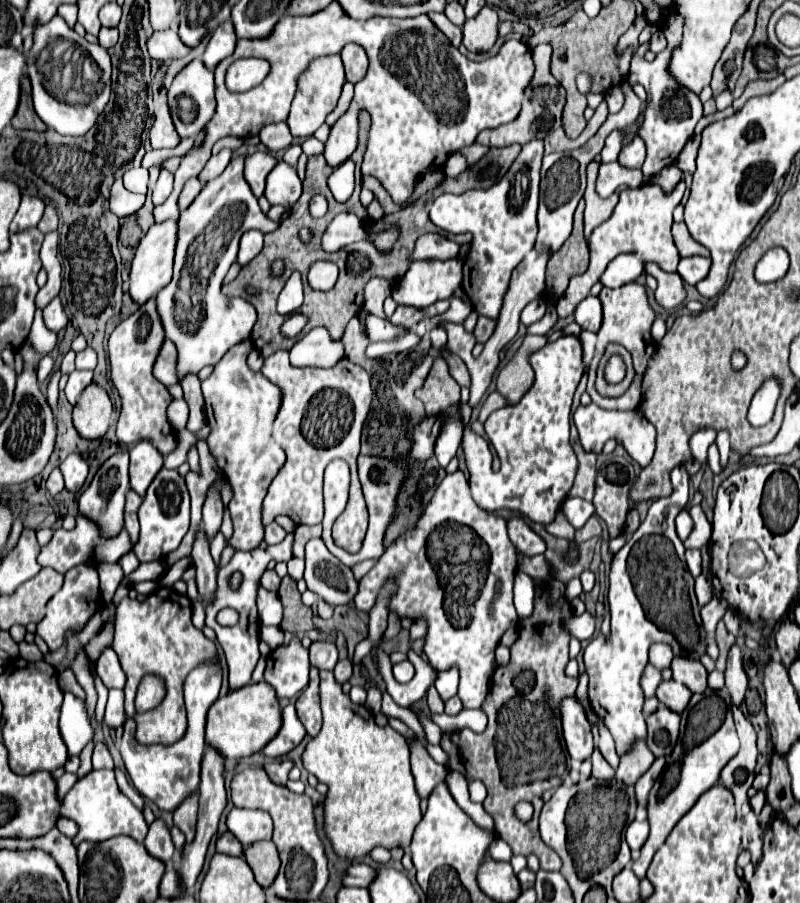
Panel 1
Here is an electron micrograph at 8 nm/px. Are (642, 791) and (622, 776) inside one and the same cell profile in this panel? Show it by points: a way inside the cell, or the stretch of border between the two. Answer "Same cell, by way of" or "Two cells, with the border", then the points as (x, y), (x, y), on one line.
Two cells, with the border (635, 785), (656, 759)

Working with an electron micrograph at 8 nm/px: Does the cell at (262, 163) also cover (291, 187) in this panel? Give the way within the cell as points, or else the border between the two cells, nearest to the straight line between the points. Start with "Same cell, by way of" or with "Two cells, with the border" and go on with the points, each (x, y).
Two cells, with the border (264, 194), (267, 176), (269, 176), (271, 170), (273, 170), (273, 168), (278, 164), (278, 161)

